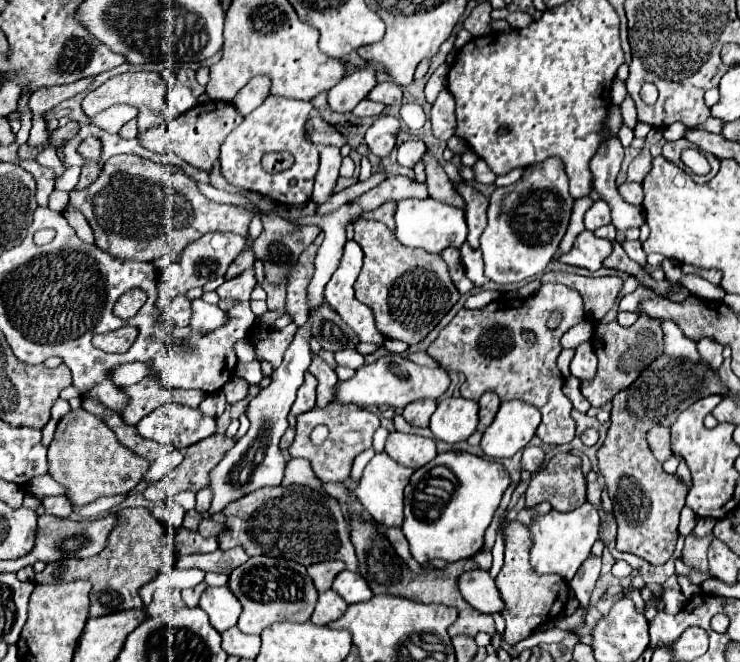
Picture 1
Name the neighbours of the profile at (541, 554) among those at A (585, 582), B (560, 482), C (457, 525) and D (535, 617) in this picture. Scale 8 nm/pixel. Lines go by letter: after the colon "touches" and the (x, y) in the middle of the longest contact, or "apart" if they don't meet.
A: touches (578, 568)
B: touches (570, 510)
C: apart
D: touches (532, 566)

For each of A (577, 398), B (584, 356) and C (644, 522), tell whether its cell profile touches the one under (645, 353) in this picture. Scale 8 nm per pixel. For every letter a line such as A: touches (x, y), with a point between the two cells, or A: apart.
A: touches (584, 395)
B: touches (597, 362)
C: touches (637, 377)

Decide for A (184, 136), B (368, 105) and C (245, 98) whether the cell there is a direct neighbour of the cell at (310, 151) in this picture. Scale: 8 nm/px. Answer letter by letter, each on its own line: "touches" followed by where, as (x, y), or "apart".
A: touches (228, 135)
B: apart
C: touches (256, 107)

